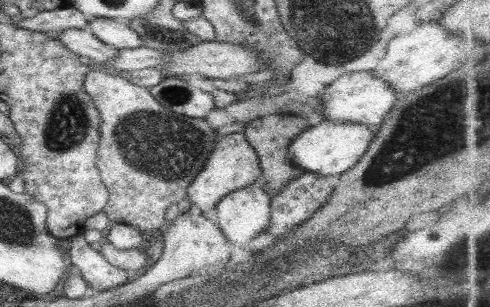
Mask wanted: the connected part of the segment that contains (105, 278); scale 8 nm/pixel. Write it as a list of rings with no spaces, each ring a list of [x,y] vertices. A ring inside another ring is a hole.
[[[81,232],[69,238],[71,246],[66,252],[66,262],[79,270],[80,276],[90,289],[105,290],[111,286],[123,284],[127,280],[127,272],[111,266],[93,245],[88,244]]]

